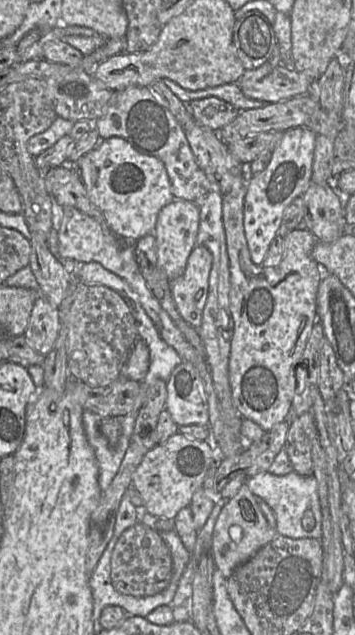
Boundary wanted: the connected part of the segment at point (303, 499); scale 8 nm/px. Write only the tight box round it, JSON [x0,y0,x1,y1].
[246,472,322,541]

